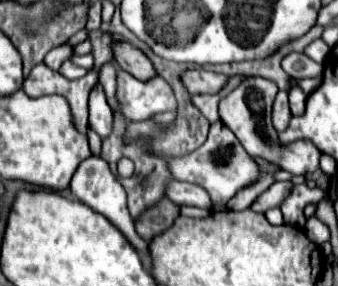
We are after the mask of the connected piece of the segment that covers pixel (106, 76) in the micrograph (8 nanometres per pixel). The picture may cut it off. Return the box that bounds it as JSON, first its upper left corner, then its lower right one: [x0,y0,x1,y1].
[98,62,118,108]

